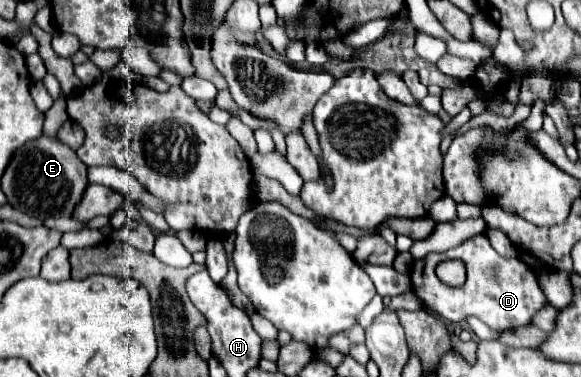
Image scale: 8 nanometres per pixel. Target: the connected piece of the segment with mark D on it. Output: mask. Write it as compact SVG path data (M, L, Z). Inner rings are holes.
M485 234L471 236L457 248L447 250L443 254L431 252L423 260L415 260L411 266L411 280L413 280L413 290L421 298L421 302L439 316L443 316L445 320L463 322L465 316L477 316L495 332L527 326L535 310L541 308L543 302L547 302L545 294L537 284L533 270L517 258L509 260L497 254L497 250L491 246ZM447 258L465 260L467 282L461 288L447 288L447 284L443 284L435 276L435 266Z

